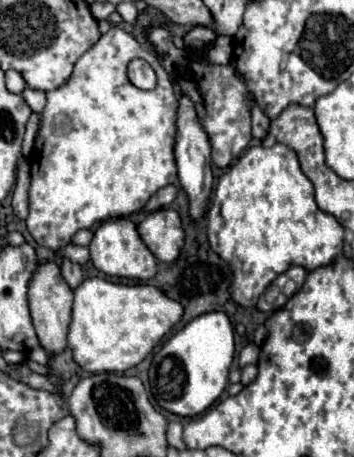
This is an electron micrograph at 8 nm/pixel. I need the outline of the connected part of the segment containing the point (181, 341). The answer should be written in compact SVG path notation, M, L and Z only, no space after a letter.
M206 312L198 318L190 320L180 332L176 332L164 346L154 354L150 364L150 388L154 398L158 400L160 408L174 412L178 416L196 416L202 414L212 402L222 394L228 384L228 370L234 358L234 328L226 316L226 312Z

